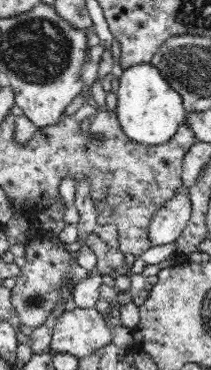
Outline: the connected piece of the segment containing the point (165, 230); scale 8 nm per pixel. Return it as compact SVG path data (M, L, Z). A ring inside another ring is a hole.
M182 186L174 193L173 198L151 218L148 237L152 241L152 246L175 242L188 224L191 212L189 188Z

